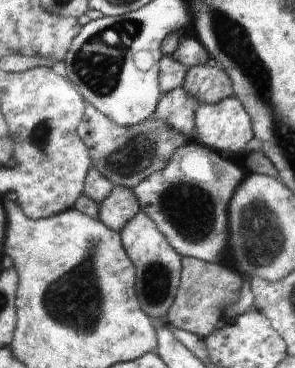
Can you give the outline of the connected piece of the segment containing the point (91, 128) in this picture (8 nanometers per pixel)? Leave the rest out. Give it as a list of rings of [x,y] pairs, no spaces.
[[[86,103],[84,116],[77,128],[80,140],[84,142],[91,158],[91,166],[103,174],[114,186],[133,189],[152,173],[162,170],[172,153],[189,141],[188,136],[172,130],[166,122],[146,118],[140,124],[128,128],[116,126],[90,103]]]

